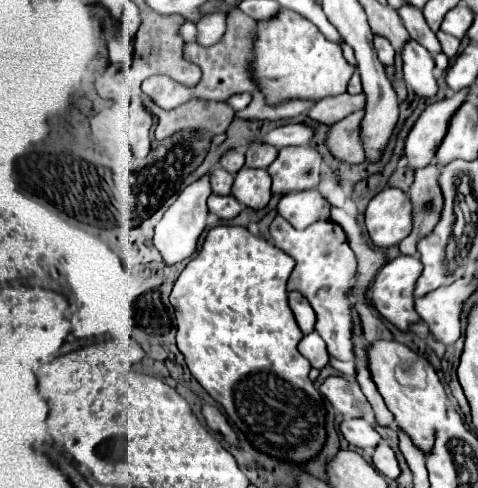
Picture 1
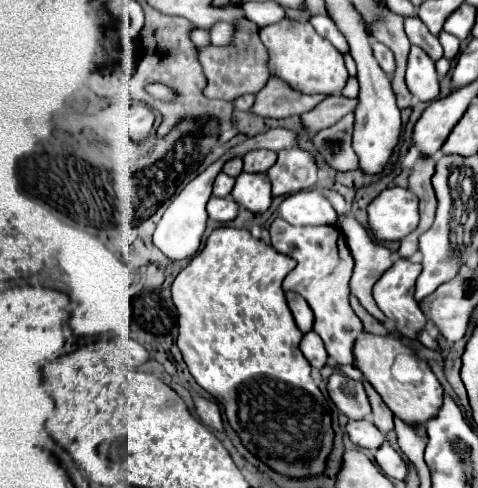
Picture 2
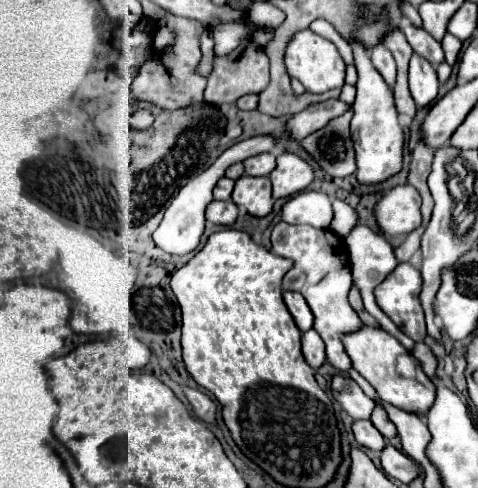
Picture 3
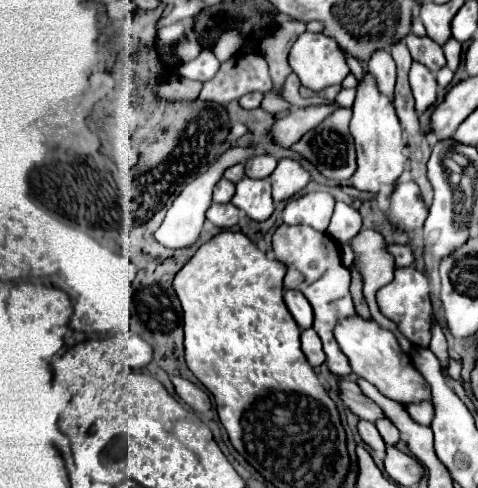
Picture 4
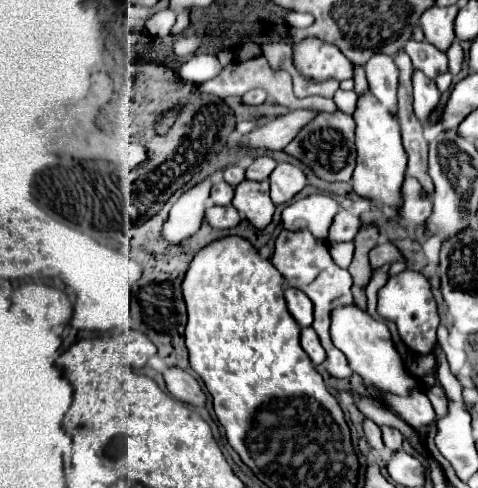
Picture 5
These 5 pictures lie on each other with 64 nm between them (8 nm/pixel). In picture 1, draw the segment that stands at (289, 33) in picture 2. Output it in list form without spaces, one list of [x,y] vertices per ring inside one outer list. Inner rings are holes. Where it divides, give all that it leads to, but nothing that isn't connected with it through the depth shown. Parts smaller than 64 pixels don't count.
[[[280,10],[278,16],[274,16],[268,22],[258,22],[256,40],[254,40],[254,62],[250,68],[250,74],[258,82],[258,90],[268,96],[268,104],[276,104],[284,98],[310,98],[320,100],[326,96],[342,94],[348,86],[350,76],[354,74],[354,68],[344,60],[342,48],[330,40],[326,40],[320,30],[310,22],[304,20],[304,16],[292,12],[292,10]]]

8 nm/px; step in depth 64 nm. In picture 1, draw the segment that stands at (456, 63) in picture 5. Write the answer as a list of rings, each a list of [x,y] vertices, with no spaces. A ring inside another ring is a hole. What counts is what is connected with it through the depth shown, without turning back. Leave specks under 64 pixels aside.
[[[440,30],[436,36],[438,36],[440,44],[442,44],[442,52],[444,52],[448,58],[454,58],[454,56],[458,54],[460,40],[454,38],[454,36],[450,36],[450,34],[446,34],[446,32],[442,32],[442,30]]]

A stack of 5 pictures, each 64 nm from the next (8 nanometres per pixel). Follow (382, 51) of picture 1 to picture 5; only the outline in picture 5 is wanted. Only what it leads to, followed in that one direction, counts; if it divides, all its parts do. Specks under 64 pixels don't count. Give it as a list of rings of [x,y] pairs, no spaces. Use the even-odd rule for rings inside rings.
[[[372,56],[368,64],[364,64],[368,88],[378,98],[378,102],[396,116],[396,90],[398,90],[398,66],[390,56]]]

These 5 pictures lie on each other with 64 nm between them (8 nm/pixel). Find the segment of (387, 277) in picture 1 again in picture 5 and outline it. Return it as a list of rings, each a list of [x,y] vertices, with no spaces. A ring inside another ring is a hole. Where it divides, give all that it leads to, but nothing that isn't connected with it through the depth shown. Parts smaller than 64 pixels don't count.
[[[404,270],[398,276],[392,276],[384,288],[378,292],[378,314],[386,320],[392,320],[398,328],[402,342],[416,354],[432,354],[436,346],[436,328],[440,324],[436,302],[430,290],[428,280],[420,272]]]

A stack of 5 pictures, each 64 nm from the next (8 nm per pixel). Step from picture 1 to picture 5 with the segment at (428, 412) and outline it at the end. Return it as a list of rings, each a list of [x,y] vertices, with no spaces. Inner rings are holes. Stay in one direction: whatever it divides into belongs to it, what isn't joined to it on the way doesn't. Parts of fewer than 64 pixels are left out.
[[[356,304],[350,306],[338,306],[332,310],[332,324],[330,324],[330,336],[338,350],[344,352],[350,368],[362,376],[364,382],[372,382],[382,390],[388,390],[392,394],[406,396],[410,388],[418,388],[418,380],[408,376],[404,370],[404,364],[390,340],[388,326],[368,316],[368,312],[360,310]]]

